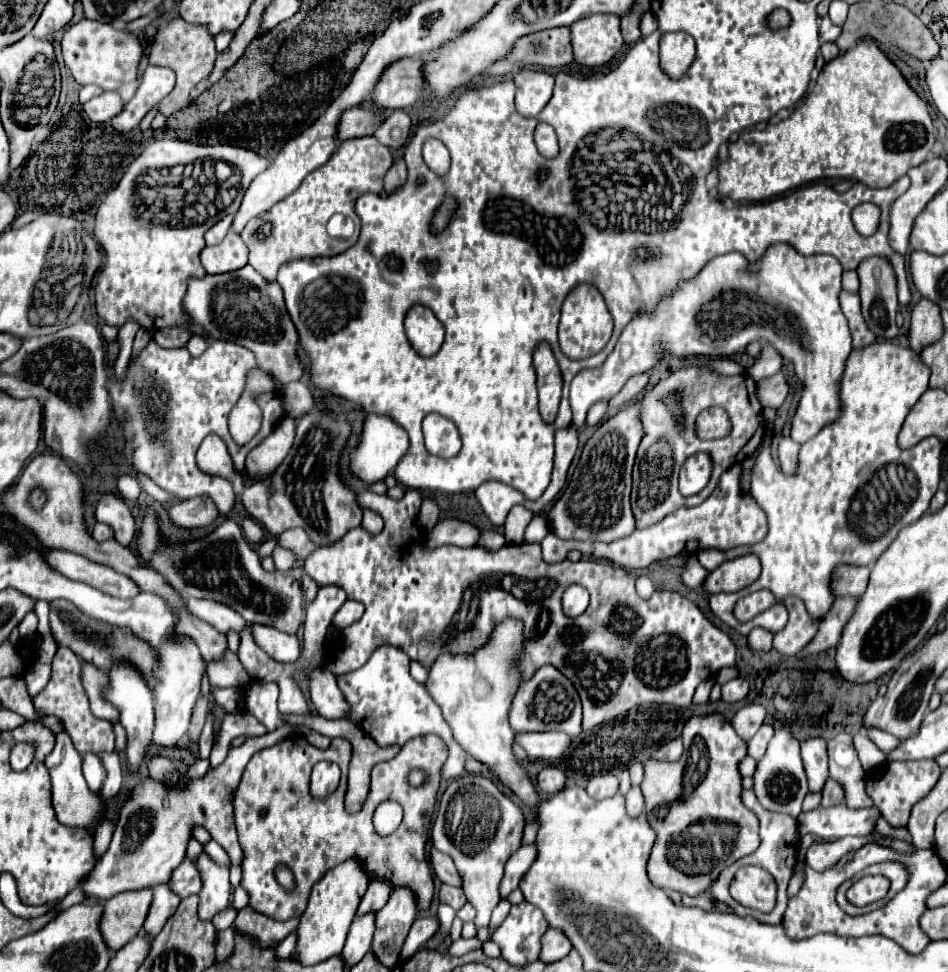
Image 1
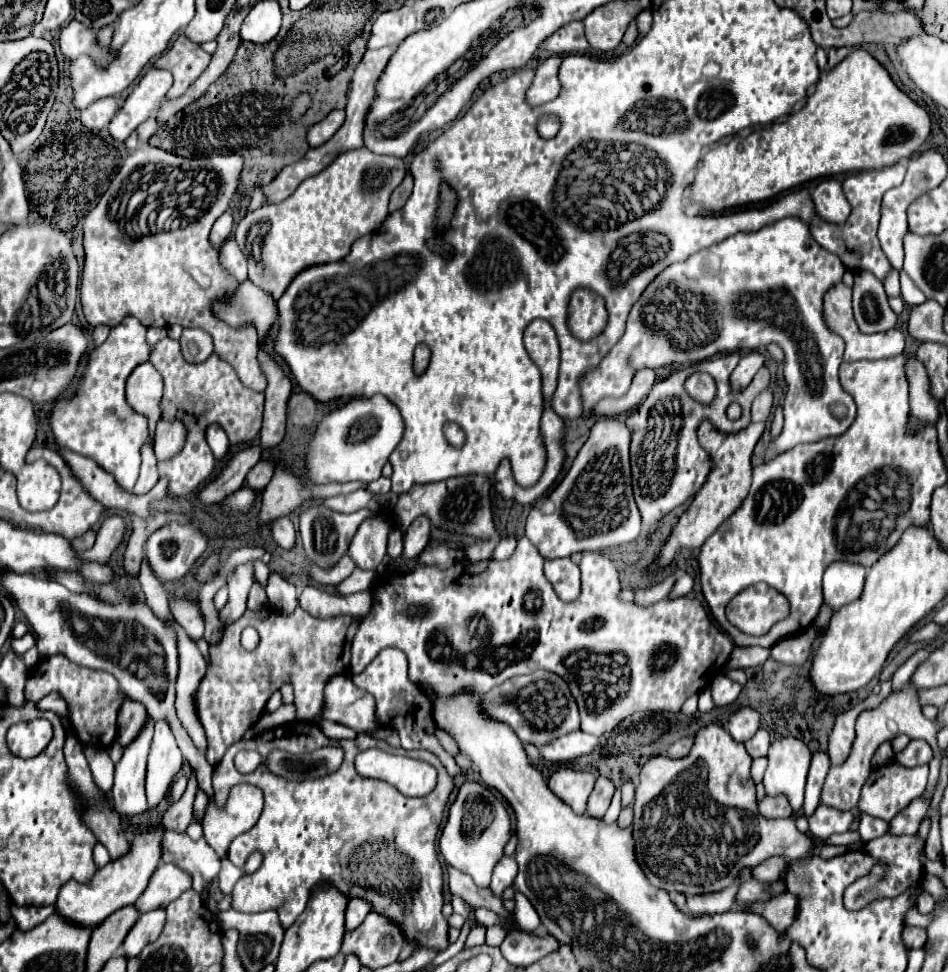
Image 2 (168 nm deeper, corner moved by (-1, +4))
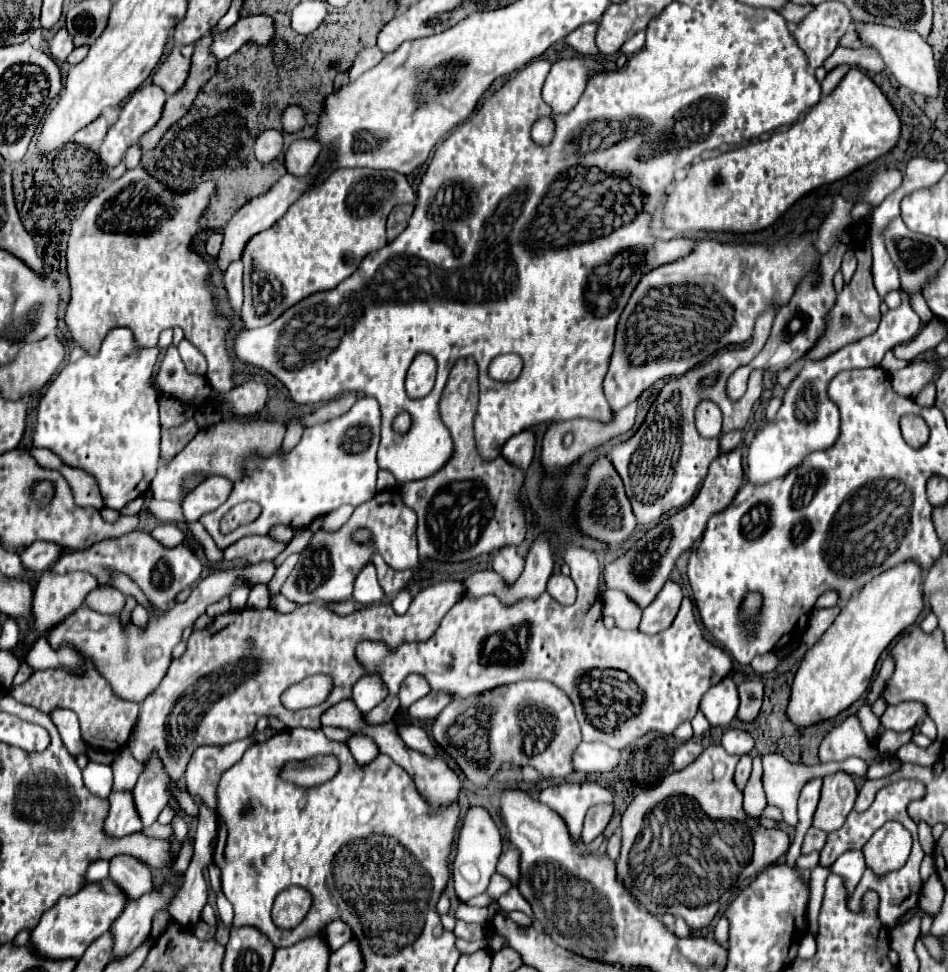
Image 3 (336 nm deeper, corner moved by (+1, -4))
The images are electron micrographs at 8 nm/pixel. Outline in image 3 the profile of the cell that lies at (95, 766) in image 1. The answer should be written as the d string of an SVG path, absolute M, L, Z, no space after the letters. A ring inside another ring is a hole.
M90 760L88 766L82 770L82 774L84 774L84 784L92 794L108 798L108 794L112 792L112 768L108 764L98 764Z

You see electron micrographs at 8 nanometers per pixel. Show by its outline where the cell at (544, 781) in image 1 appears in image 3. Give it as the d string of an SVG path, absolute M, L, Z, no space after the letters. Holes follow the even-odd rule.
M560 782L544 788L538 800L548 808L552 808L566 822L572 840L578 842L586 810L602 802L612 804L612 792L596 782L584 782L584 784Z

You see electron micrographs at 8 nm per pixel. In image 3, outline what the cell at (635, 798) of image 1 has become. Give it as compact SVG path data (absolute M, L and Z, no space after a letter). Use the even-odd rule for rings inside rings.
M614 832L614 834L610 836L610 840L608 840L608 848L606 848L606 854L608 854L610 860L616 862L618 854L620 854L620 832Z

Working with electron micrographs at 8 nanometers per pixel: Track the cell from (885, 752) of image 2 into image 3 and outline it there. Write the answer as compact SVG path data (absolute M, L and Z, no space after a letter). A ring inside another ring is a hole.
M884 730L878 738L878 752L882 758L888 758L888 756L894 756L896 750L900 746L904 746L906 742L910 742L912 738L912 730L906 730L906 732L894 732L894 730Z

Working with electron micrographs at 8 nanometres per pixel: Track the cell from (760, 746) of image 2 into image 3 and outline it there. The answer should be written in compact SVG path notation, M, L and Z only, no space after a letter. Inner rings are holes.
M750 754L740 756L740 762L738 762L736 774L734 774L734 782L736 782L738 790L744 790L746 780L748 780L748 776L750 776L750 770L752 770L752 756L750 756Z

